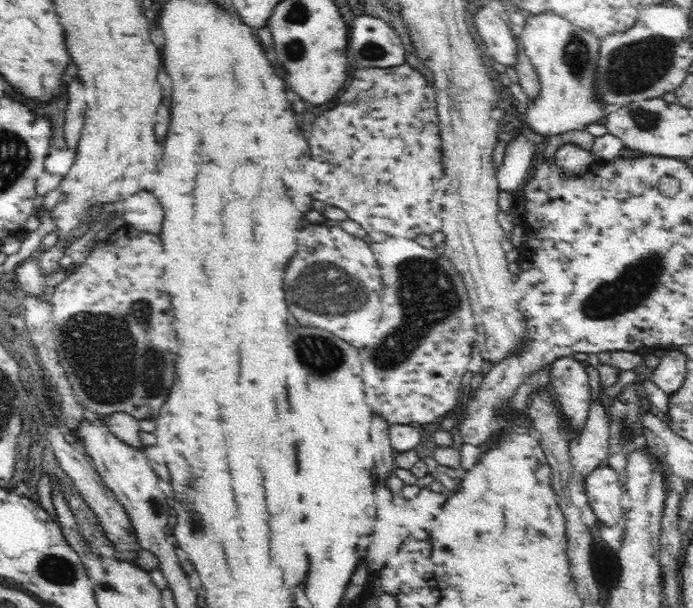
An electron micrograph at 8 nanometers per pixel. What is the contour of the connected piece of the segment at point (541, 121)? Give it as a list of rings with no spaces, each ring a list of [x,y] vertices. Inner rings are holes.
[[[543,13],[540,16],[532,16],[532,18],[527,18],[523,28],[518,30],[518,37],[521,40],[520,46],[523,47],[526,56],[530,59],[534,68],[536,68],[535,74],[539,80],[539,93],[536,95],[536,100],[532,102],[532,106],[524,112],[524,120],[526,124],[540,136],[558,136],[558,134],[566,134],[566,132],[580,132],[587,128],[588,124],[595,124],[603,118],[608,112],[604,112],[606,108],[606,103],[602,102],[602,99],[598,99],[598,80],[597,80],[597,60],[599,57],[599,44],[600,39],[596,38],[593,34],[585,32],[585,30],[578,29],[577,26],[570,25],[569,22],[557,16],[553,13]]]

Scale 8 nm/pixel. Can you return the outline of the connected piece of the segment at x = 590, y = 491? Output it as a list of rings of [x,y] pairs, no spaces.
[[[598,466],[585,478],[586,496],[592,512],[604,526],[618,524],[621,512],[621,490],[613,468]]]

